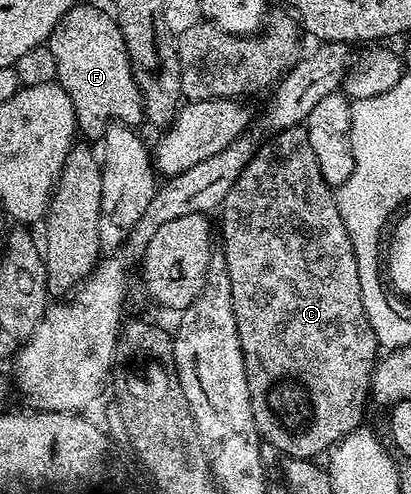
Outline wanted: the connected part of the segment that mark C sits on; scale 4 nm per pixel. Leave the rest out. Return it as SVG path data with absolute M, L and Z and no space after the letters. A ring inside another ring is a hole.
M304 127L282 129L274 132L272 137L273 141L267 142L266 145L264 142L258 148L251 163L243 167L243 175L235 179L235 187L227 191L227 199L221 204L219 210L221 216L219 245L227 259L227 273L231 279L231 303L239 327L239 343L245 352L247 383L251 391L251 411L255 415L257 433L266 446L274 445L279 452L286 453L284 455L286 458L317 459L324 449L332 450L349 433L362 428L365 400L366 403L370 400L373 371L379 360L379 346L375 331L365 315L359 283L359 263L355 259L355 247L351 243L351 235L347 235L343 215L339 215L334 190L325 182L319 171L319 159L315 159L315 151L311 147L311 139L307 131Z

